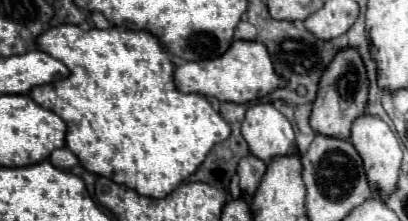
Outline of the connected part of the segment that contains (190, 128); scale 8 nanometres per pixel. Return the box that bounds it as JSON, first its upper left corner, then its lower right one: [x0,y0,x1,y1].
[30,25,230,199]

